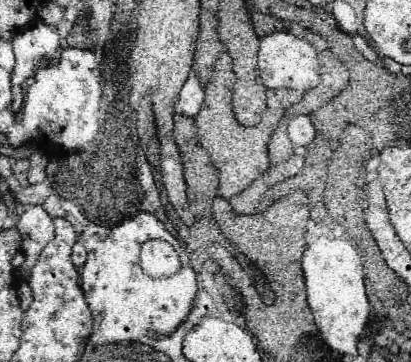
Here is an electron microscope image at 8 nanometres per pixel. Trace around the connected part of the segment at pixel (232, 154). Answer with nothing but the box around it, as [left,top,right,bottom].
[194,52,302,200]

